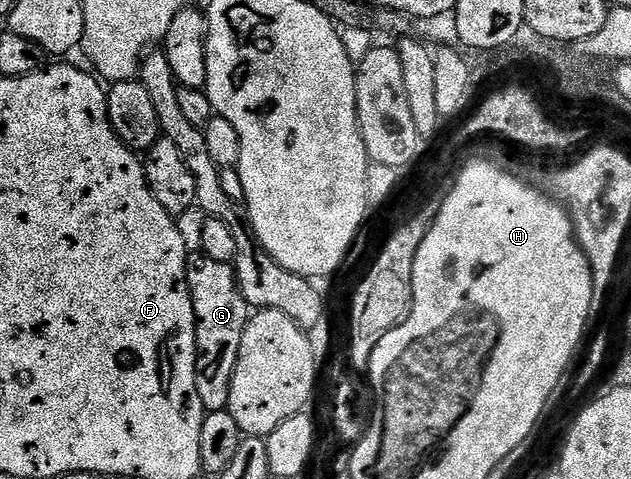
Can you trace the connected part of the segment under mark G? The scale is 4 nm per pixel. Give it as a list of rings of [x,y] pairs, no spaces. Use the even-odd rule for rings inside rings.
[[[196,254],[188,262],[188,289],[196,315],[196,385],[208,412],[223,412],[230,398],[230,382],[242,346],[242,334],[250,319],[250,306],[240,292],[232,264]]]

